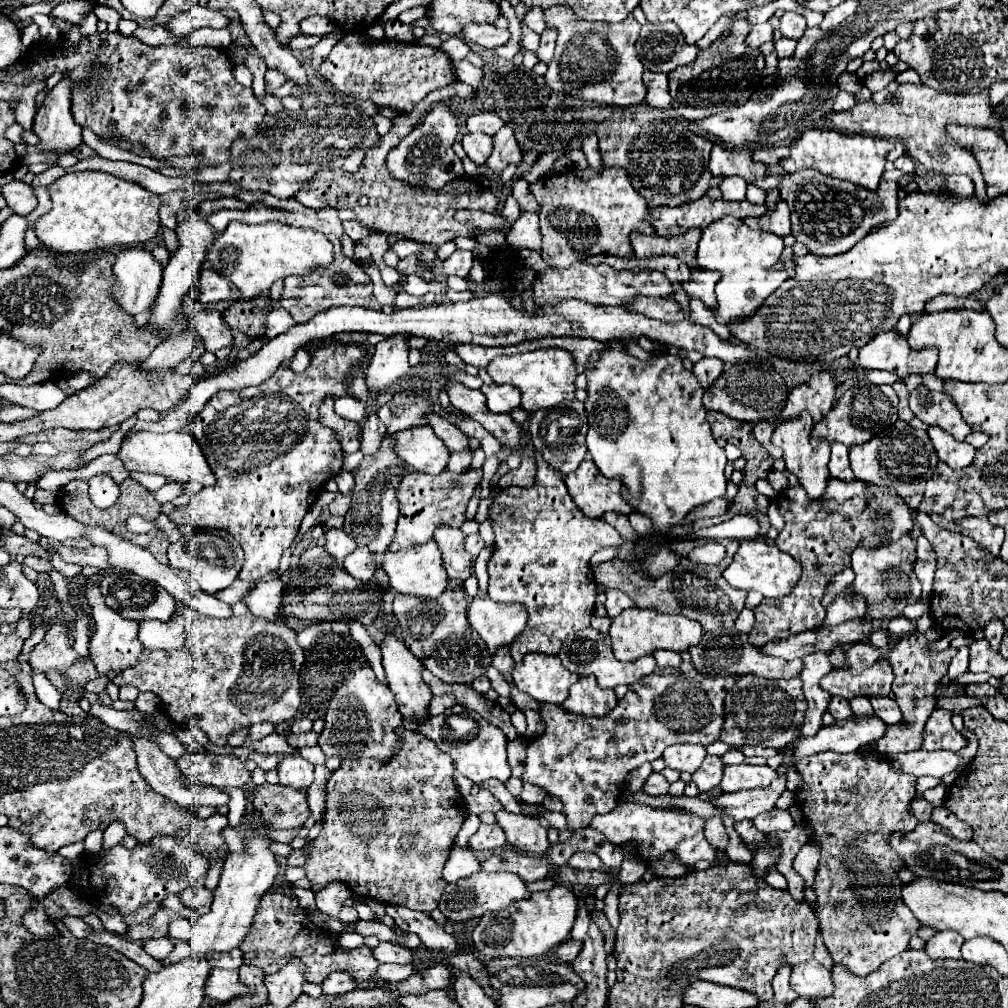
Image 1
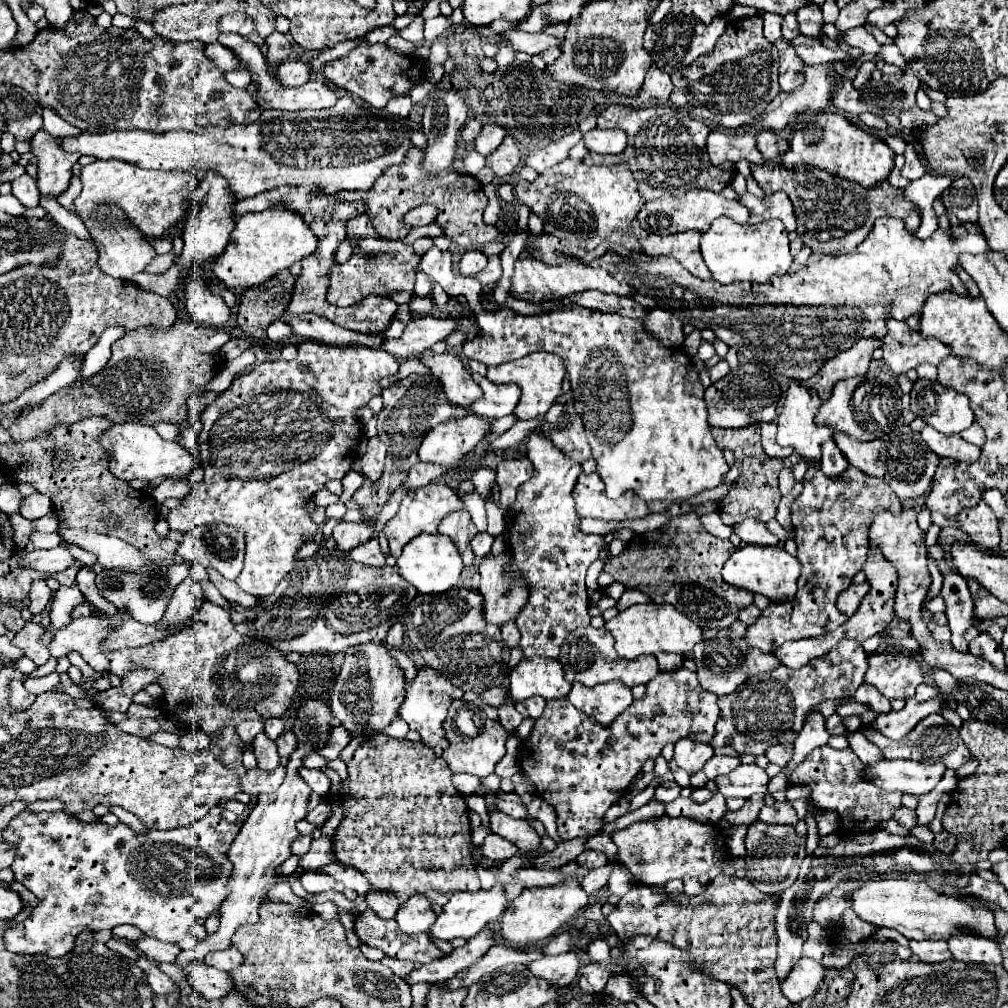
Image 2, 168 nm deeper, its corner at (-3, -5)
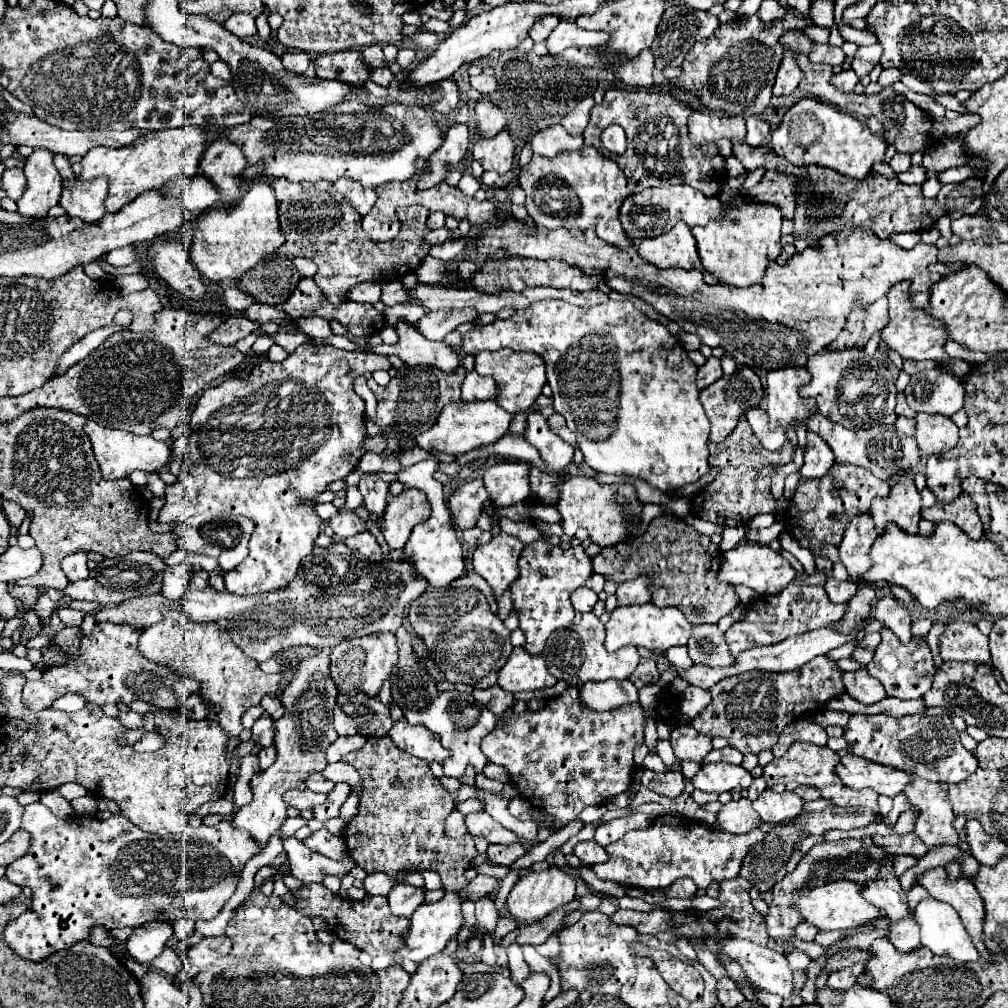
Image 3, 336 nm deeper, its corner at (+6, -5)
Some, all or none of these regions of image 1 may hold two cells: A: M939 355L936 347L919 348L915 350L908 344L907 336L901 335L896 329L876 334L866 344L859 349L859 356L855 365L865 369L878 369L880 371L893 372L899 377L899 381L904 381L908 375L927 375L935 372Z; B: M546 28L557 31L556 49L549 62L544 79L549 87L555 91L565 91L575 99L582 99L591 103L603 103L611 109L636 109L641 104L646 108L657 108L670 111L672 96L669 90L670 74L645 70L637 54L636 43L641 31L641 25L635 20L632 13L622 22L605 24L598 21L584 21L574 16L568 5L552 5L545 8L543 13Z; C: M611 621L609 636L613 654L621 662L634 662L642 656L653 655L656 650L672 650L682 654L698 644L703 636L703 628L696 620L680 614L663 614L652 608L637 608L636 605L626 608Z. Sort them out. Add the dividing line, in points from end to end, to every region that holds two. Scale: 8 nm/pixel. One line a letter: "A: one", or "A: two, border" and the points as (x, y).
A: one
B: two, border (645, 70), (642, 73), (642, 80), (646, 90), (644, 104)
C: one

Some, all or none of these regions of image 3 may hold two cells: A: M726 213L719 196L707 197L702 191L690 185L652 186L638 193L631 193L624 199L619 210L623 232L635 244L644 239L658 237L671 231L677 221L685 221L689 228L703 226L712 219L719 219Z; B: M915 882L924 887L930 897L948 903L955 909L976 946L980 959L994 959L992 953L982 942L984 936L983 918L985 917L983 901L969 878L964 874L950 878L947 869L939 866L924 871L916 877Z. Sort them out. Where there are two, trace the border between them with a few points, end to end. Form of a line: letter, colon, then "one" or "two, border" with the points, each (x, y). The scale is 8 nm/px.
A: one
B: one

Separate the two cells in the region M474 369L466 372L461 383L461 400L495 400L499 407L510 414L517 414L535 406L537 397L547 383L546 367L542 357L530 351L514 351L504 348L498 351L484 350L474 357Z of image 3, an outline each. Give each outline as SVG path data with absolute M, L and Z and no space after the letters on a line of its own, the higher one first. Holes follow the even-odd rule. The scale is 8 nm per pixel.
M504 348L498 351L484 350L474 357L474 369L480 375L493 377L497 386L495 401L510 414L517 414L535 406L537 397L547 383L546 367L542 357L530 351L514 351Z
M476 370L466 372L461 383L461 400L471 401L495 400L497 386L493 377L480 375Z

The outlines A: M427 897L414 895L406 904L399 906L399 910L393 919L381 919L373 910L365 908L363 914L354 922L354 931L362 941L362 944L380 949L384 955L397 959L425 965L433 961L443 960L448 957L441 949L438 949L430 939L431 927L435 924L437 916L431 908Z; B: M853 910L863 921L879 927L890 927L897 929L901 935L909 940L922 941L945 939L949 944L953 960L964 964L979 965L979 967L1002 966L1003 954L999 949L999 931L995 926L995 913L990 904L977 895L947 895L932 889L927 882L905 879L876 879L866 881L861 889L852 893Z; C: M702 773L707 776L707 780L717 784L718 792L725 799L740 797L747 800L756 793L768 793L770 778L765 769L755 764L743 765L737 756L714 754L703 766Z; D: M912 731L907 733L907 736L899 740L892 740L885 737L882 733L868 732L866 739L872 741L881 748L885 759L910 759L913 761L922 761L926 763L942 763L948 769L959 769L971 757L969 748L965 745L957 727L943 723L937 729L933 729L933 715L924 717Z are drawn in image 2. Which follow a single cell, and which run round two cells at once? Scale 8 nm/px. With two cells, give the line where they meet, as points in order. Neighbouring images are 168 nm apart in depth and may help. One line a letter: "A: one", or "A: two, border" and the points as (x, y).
A: two, border (394, 918), (395, 924), (402, 932), (407, 934), (426, 933), (428, 935)
B: two, border (946, 940), (958, 931), (963, 930), (984, 936), (997, 943)
C: two, border (741, 764), (727, 774), (718, 776), (714, 781)
D: one

